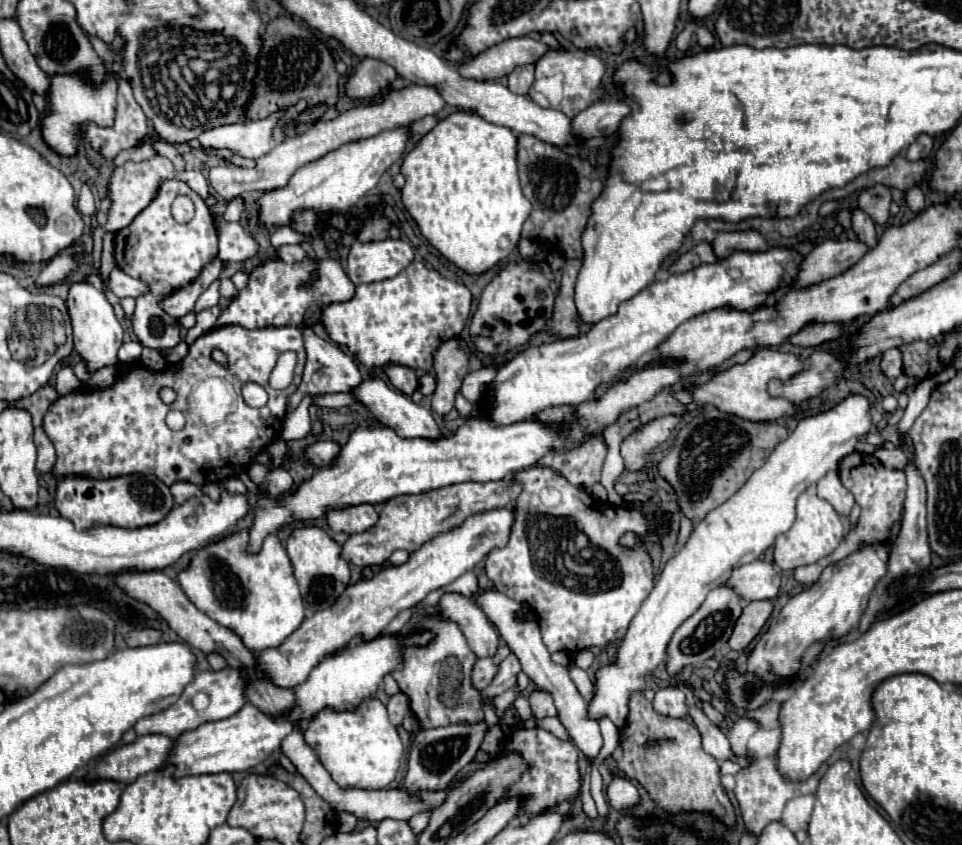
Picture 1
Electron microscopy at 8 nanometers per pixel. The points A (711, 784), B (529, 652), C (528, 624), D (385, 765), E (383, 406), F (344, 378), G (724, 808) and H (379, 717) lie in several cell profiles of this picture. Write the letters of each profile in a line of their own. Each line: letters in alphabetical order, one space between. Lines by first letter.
A G
B C
D H
E
F

